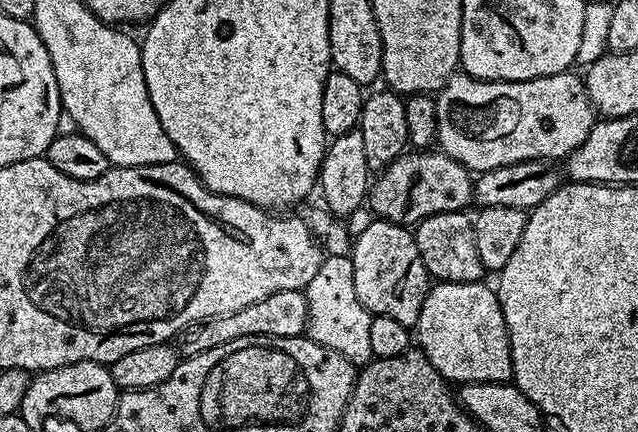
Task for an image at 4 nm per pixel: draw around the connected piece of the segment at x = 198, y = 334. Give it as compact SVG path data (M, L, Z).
M303 291L272 293L261 301L253 301L253 305L245 305L245 309L193 321L184 331L179 332L177 350L180 356L186 357L217 349L217 345L237 341L237 337L297 337L306 332L307 321L307 296Z

